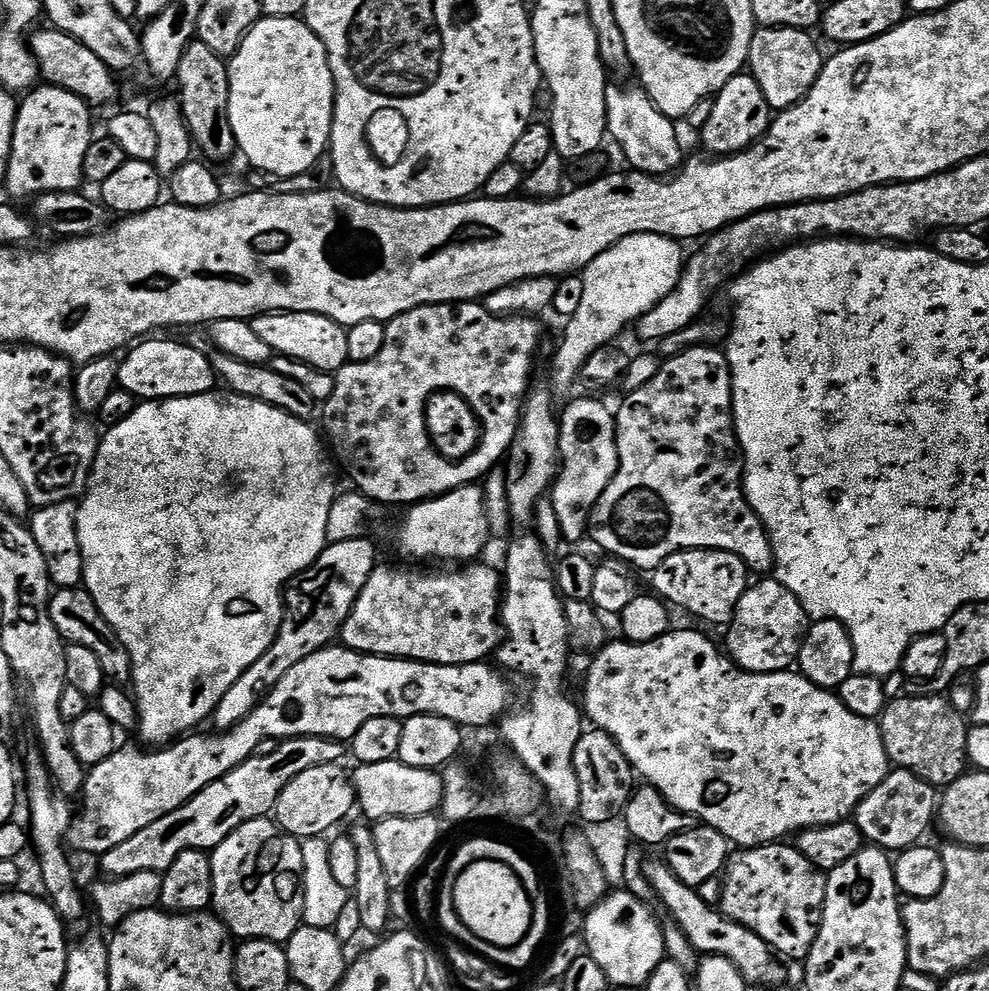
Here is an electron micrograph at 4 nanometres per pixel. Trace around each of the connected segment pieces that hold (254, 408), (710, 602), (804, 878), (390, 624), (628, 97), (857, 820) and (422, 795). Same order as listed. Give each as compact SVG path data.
M213 390L197 396L137 403L130 418L111 425L105 431L108 433L103 433L88 487L78 504L76 525L84 563L83 587L92 595L102 618L106 618L130 654L130 692L136 702L138 733L148 743L145 745L167 745L199 729L196 727L211 717L218 702L222 702L222 694L226 694L226 690L230 690L230 686L234 686L234 682L238 682L238 678L242 678L242 674L254 666L254 662L258 662L258 658L262 658L262 654L266 654L268 647L276 641L286 611L286 605L280 601L284 583L292 579L295 581L324 553L328 544L326 526L338 489L332 468L320 453L321 437L318 432L316 437L315 430L308 423L307 419L286 414L286 410L278 410L261 400L227 390Z
M692 548L688 552L670 554L659 566L651 569L650 576L652 576L651 591L673 609L681 608L682 611L689 612L690 615L697 616L708 624L721 624L721 626L731 621L742 594L750 587L750 579L748 580L750 569L744 560L729 552L719 552L716 548Z
M777 842L758 848L733 851L729 855L728 866L722 873L724 889L720 892L718 908L729 920L746 926L754 934L758 934L758 938L762 938L762 942L766 942L777 957L785 961L803 962L810 954L810 946L814 946L814 938L820 929L828 878L820 869L814 867L795 846L788 845L787 848L786 845L787 843Z
M472 562L467 566L460 566L457 572L420 572L417 576L403 576L400 572L395 572L392 568L384 568L384 566L378 566L376 569L372 571L370 574L370 578L366 582L366 586L362 590L362 594L356 600L356 605L354 606L354 610L350 614L350 618L346 618L346 622L344 623L344 631L342 633L342 644L345 648L352 649L353 652L362 652L365 656L390 656L397 660L420 660L423 664L478 664L489 659L488 655L495 653L497 649L499 649L502 643L502 625L499 621L500 618L500 605L502 603L502 576L499 571L496 572L492 568L487 568L486 565L480 564L481 562Z
M609 87L606 106L608 107L607 135L611 139L613 136L617 146L624 151L629 169L644 172L647 176L664 178L681 167L685 156L680 149L680 136L676 133L677 125L666 114L662 114L658 106L654 106L654 102L644 93L643 88Z
M905 768L889 771L882 786L874 786L854 813L854 823L869 845L883 848L889 854L899 854L905 848L915 848L938 816L938 792L932 785Z
M398 758L386 762L362 764L351 773L356 785L356 802L372 822L390 818L418 818L433 815L443 802L444 777L430 768L411 768Z

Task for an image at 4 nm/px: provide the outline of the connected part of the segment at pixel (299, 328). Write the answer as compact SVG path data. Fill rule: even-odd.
M266 312L263 316L255 317L251 326L254 334L258 334L258 338L262 338L266 346L270 346L273 354L289 356L291 360L309 364L320 372L335 374L349 363L346 354L348 333L345 325L334 322L328 316L313 312Z

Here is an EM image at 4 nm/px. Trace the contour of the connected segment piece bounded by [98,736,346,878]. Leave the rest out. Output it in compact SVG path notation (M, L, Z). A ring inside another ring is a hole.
M296 736L292 740L279 741L274 754L252 755L234 770L230 770L218 782L210 782L198 795L192 796L178 810L150 822L146 830L138 830L134 838L126 838L114 850L103 853L98 863L108 878L129 876L139 872L168 872L170 866L186 850L211 850L217 848L234 830L246 826L246 822L263 820L276 811L278 794L314 766L340 764L346 756L346 748L339 740L323 740L321 736Z

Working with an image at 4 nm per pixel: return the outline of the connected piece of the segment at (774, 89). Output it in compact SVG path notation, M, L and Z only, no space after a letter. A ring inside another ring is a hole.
M757 27L750 42L747 71L762 86L766 102L773 110L783 110L797 104L814 86L824 68L825 53L820 53L811 31L803 28Z

